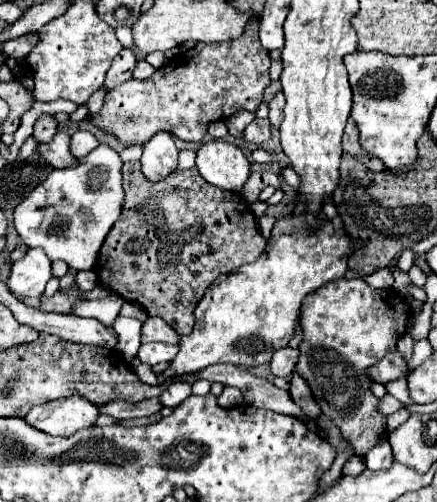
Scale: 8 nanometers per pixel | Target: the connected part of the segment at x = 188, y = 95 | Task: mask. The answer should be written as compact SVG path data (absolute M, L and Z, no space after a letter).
M254 21L252 25L248 23L248 29L244 35L236 41L228 43L196 43L196 47L182 51L174 59L170 59L162 69L158 69L150 79L136 81L130 79L124 85L112 89L106 93L104 107L98 115L92 117L92 121L98 127L104 127L112 131L116 137L122 139L124 145L134 145L134 143L146 143L152 135L158 131L170 131L182 141L202 141L206 135L206 129L212 121L220 121L230 117L232 113L246 109L246 111L256 111L262 103L264 89L270 85L270 55L268 51L260 45L258 41L258 23Z

